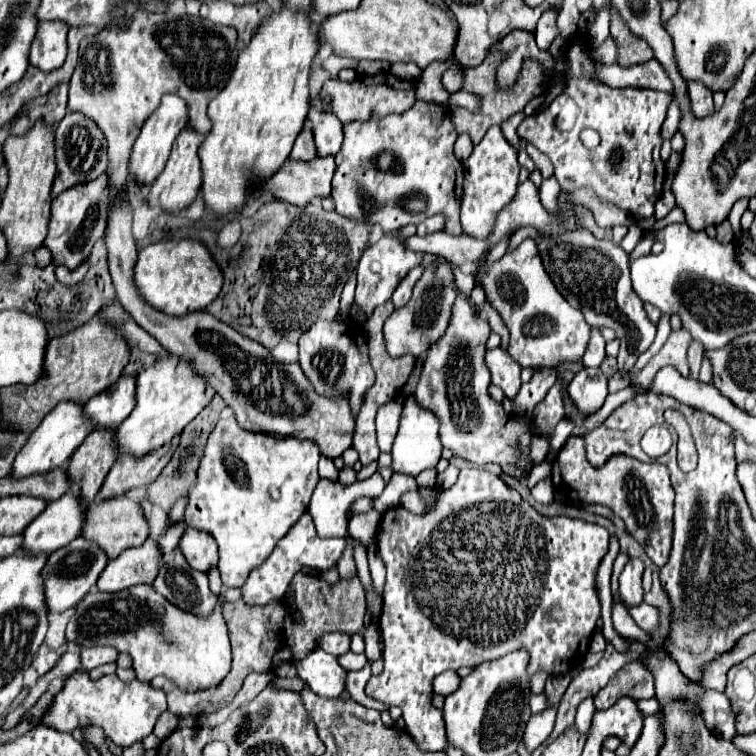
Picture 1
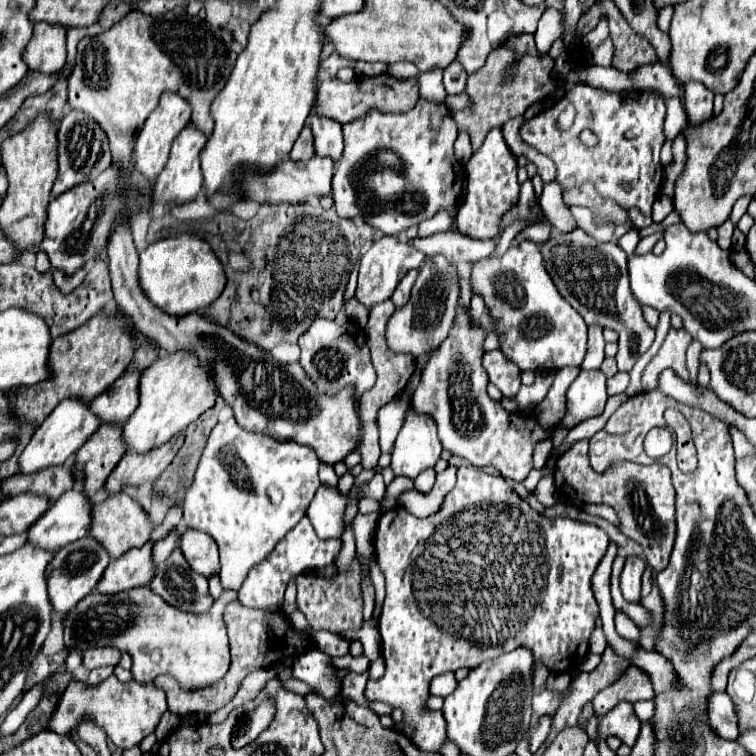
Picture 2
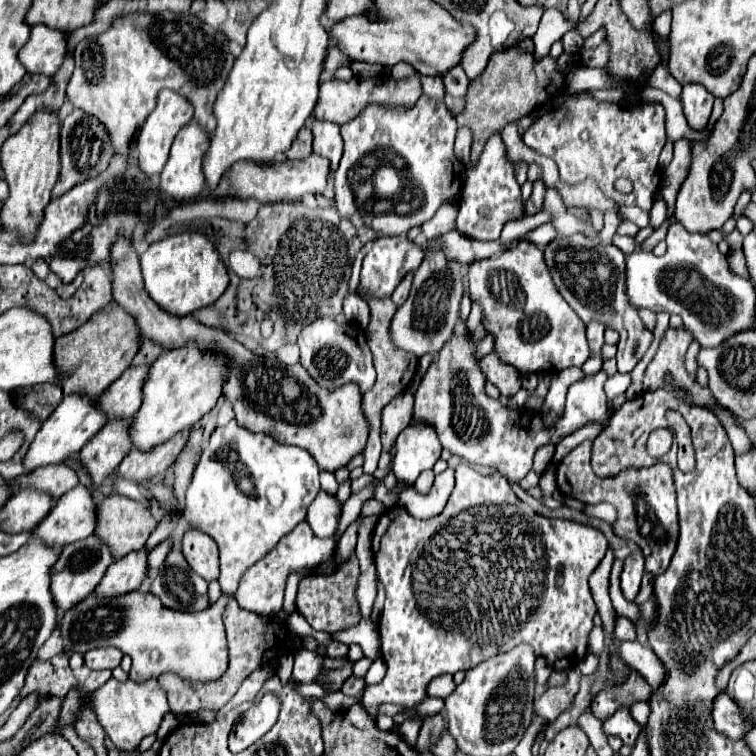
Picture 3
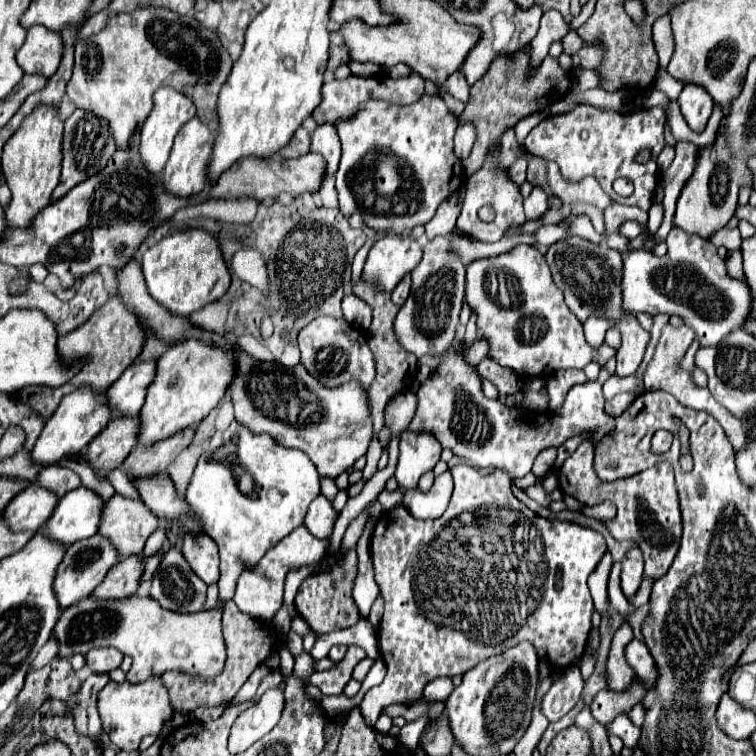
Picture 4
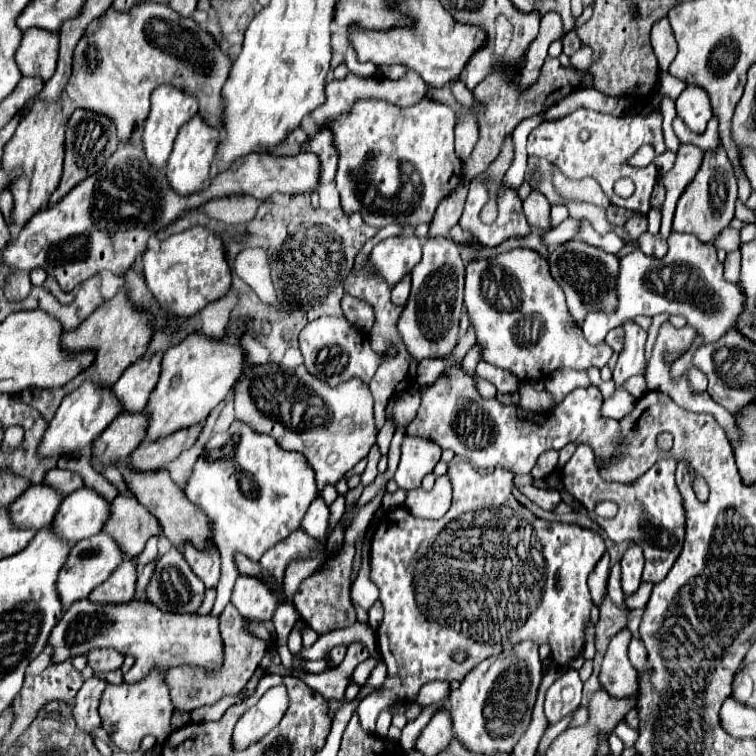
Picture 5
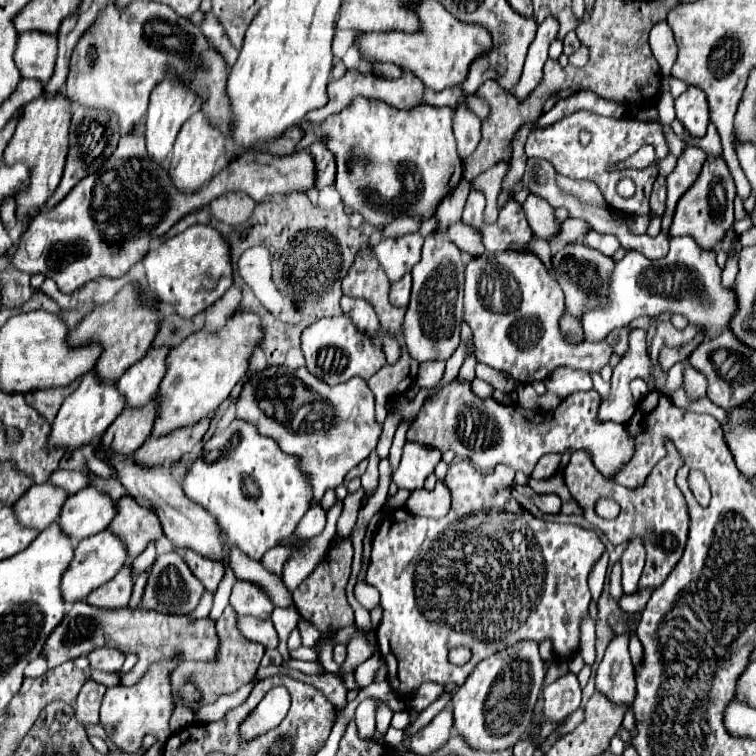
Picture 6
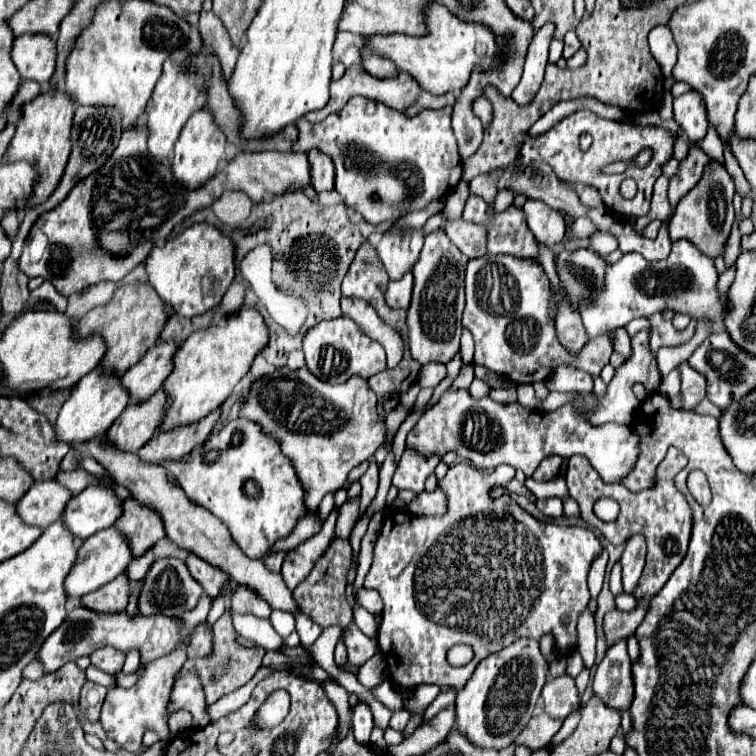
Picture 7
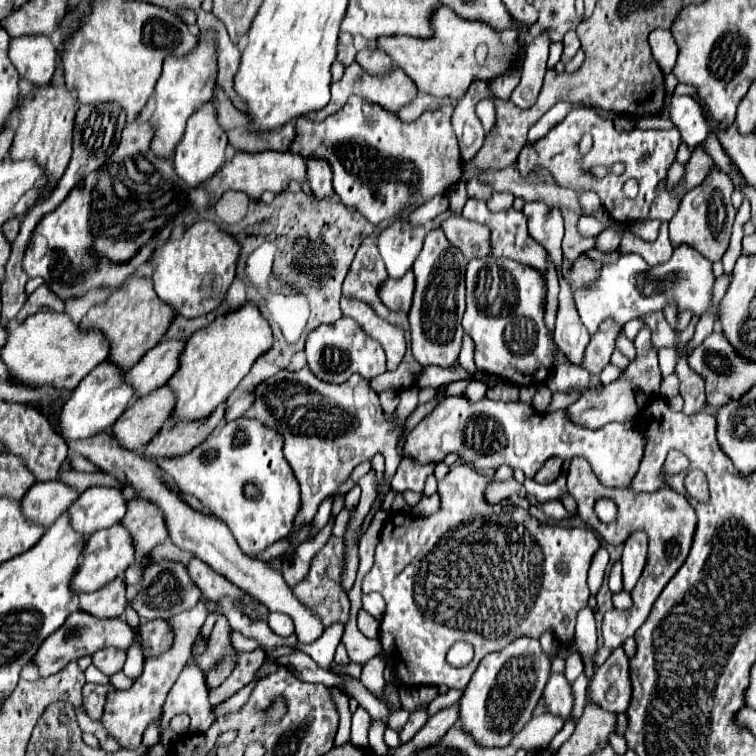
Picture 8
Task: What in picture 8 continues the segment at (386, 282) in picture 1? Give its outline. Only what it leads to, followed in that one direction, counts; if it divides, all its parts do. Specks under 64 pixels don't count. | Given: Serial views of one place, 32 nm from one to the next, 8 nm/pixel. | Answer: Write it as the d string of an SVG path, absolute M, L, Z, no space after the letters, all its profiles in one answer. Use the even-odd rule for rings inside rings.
M396 220L380 234L378 250L390 278L402 278L412 268L420 254L424 236L424 226L412 226L406 220Z

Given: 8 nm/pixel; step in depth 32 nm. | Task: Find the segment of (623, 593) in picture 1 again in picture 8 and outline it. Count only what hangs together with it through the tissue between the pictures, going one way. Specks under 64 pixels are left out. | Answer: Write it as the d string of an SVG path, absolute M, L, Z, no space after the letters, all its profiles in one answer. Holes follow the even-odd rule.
M634 532L632 536L628 536L626 544L624 544L624 552L622 552L622 574L624 574L624 590L632 592L632 588L636 586L642 568L646 564L646 550L648 550L648 538L644 536L644 532Z

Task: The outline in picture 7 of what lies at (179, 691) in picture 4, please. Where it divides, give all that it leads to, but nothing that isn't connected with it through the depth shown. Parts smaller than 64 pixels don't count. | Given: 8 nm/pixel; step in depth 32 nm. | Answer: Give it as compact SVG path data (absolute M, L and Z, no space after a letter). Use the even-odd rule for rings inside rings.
M226 610L214 624L214 652L204 660L194 660L192 664L184 664L174 680L180 680L182 674L186 674L188 670L194 670L204 686L206 702L214 704L220 696L230 694L240 686L244 686L260 668L260 662L262 662L262 646L250 646L250 648L242 646L238 642L238 632L232 626L232 610Z

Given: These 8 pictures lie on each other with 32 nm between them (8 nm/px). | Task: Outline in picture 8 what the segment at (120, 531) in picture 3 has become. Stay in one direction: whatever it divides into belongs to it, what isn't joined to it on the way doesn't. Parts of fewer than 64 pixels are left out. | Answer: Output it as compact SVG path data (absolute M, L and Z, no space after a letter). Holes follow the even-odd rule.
M130 500L126 504L126 516L120 524L132 534L136 560L142 560L156 544L168 538L164 516L154 504L144 500Z

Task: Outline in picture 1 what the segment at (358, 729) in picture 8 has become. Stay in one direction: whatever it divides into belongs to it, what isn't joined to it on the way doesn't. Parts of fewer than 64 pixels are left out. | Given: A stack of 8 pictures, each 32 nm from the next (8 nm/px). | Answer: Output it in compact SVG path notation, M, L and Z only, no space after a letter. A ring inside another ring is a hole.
M462 468L458 482L442 490L434 502L434 506L424 514L424 516L414 516L402 506L396 506L388 512L384 512L382 522L380 522L380 538L378 538L378 548L382 554L382 560L386 562L386 584L384 584L384 608L380 614L380 628L382 636L386 640L384 648L384 670L378 676L372 676L366 684L366 694L384 702L384 704L396 704L402 708L402 718L406 722L406 730L416 742L418 750L422 752L438 752L446 748L446 734L444 734L444 720L442 712L432 704L432 680L444 672L444 670L458 670L462 666L476 668L482 662L498 660L514 650L526 650L530 660L526 666L526 674L534 676L536 672L546 672L550 676L564 676L574 670L574 664L582 662L588 644L592 638L592 630L596 628L596 622L600 618L600 598L598 598L598 588L596 588L596 572L600 566L600 560L608 552L608 530L586 522L586 520L576 520L568 516L542 516L538 514L528 502L520 498L516 490L512 490L500 476L480 470L480 468Z

